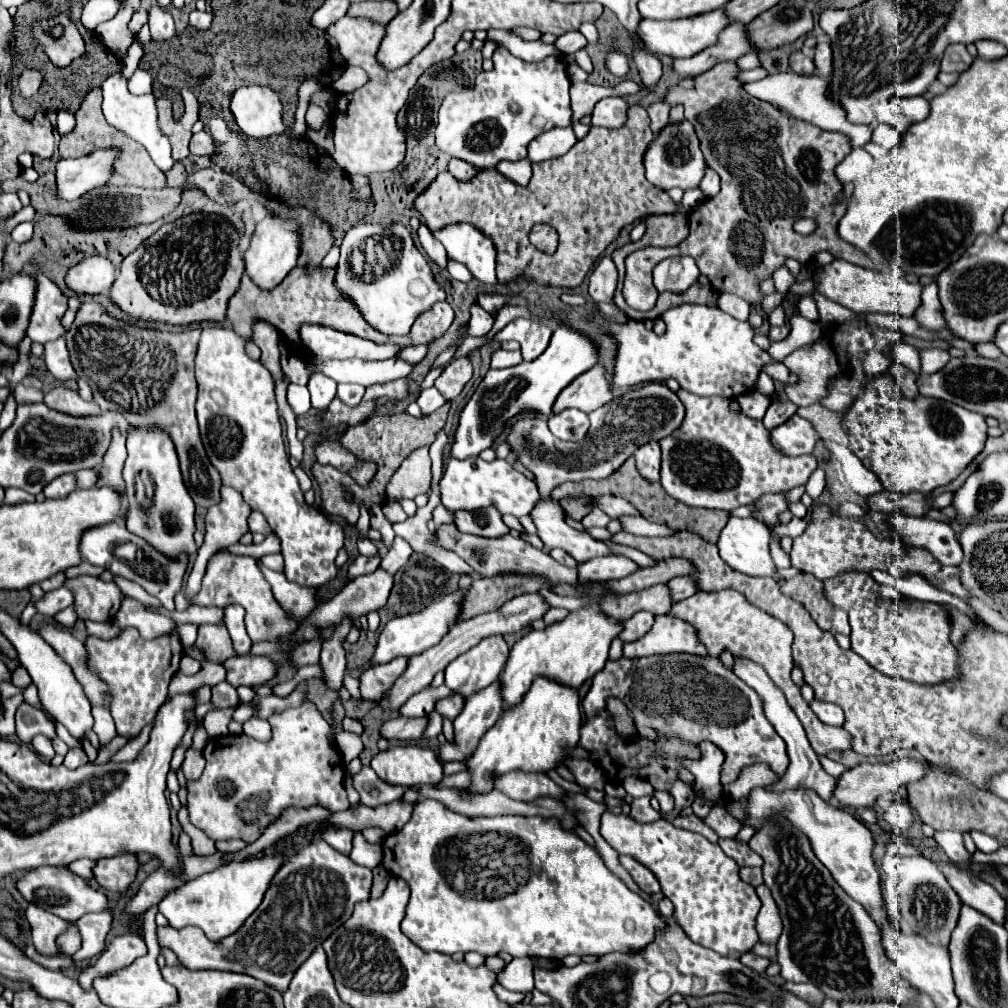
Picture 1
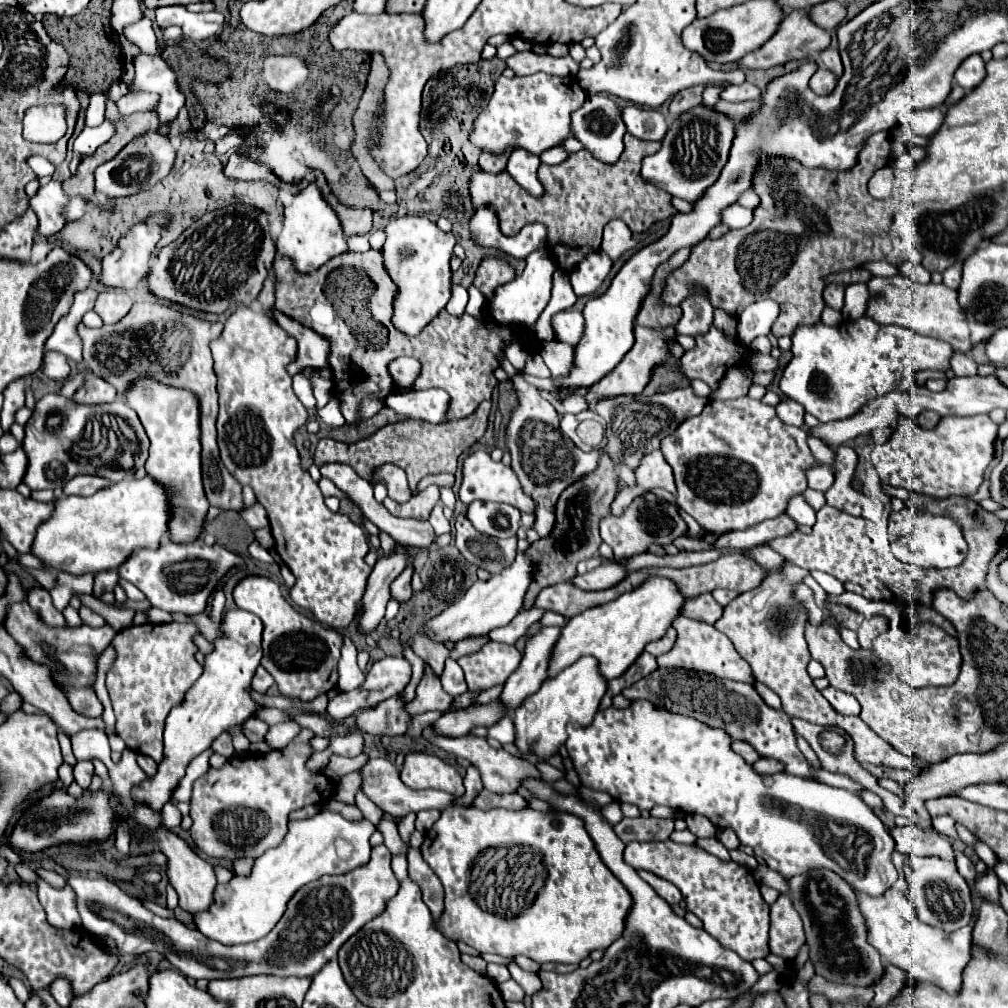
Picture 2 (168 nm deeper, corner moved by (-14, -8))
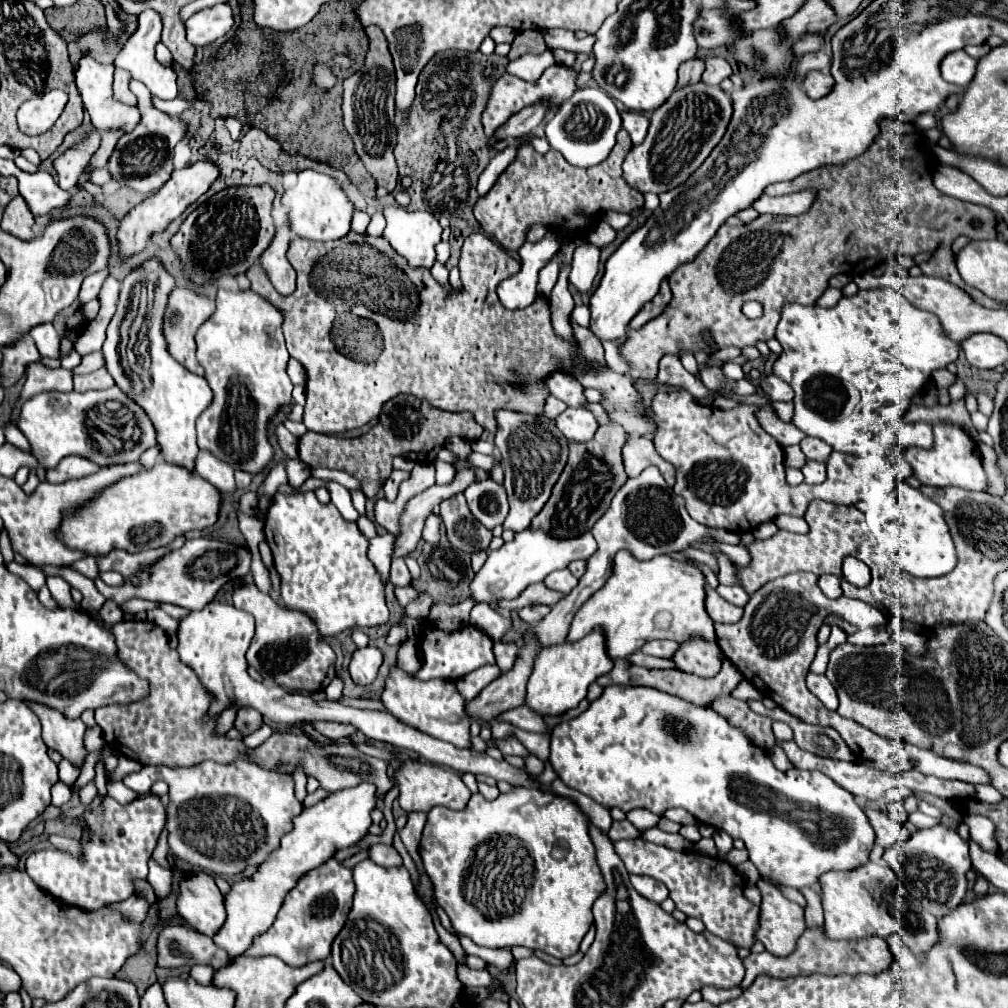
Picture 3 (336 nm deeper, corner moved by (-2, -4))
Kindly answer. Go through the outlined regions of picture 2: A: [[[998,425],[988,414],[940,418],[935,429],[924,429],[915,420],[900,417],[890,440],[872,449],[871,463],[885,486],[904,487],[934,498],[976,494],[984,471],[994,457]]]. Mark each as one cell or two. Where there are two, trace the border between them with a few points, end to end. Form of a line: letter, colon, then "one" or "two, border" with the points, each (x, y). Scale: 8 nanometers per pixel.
A: one

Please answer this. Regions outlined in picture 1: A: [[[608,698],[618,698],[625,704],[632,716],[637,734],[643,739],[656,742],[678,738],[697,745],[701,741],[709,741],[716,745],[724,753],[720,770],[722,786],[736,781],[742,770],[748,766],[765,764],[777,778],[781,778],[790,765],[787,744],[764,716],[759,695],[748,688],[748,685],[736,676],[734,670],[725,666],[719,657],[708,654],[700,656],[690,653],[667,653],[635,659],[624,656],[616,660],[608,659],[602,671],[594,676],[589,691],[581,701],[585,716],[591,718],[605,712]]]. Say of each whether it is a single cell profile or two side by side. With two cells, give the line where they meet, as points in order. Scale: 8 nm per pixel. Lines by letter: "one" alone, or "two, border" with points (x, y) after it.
A: one

